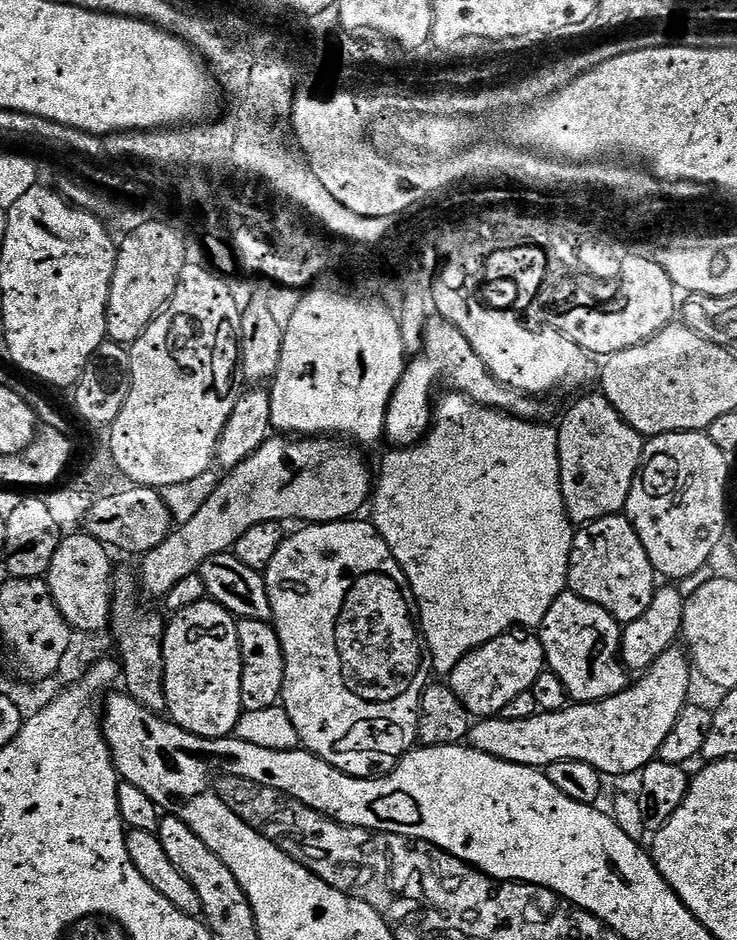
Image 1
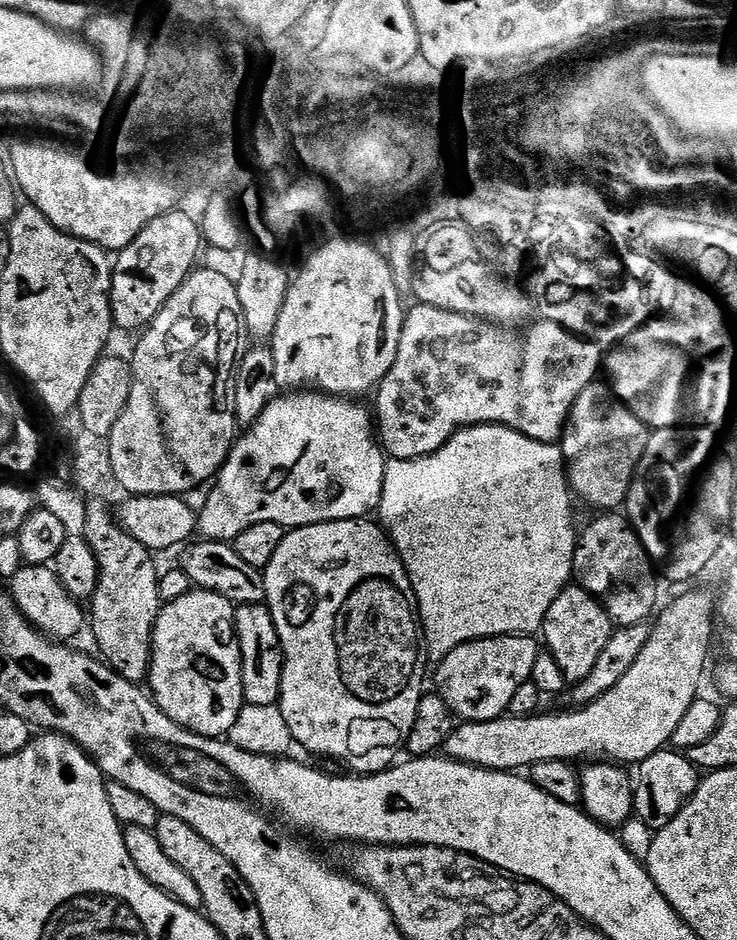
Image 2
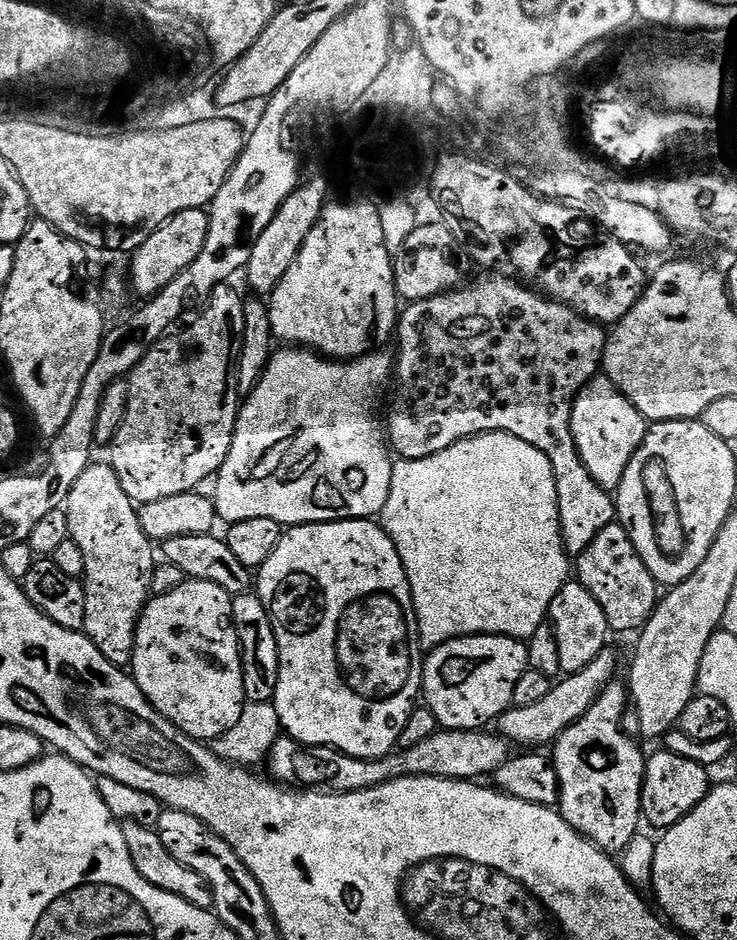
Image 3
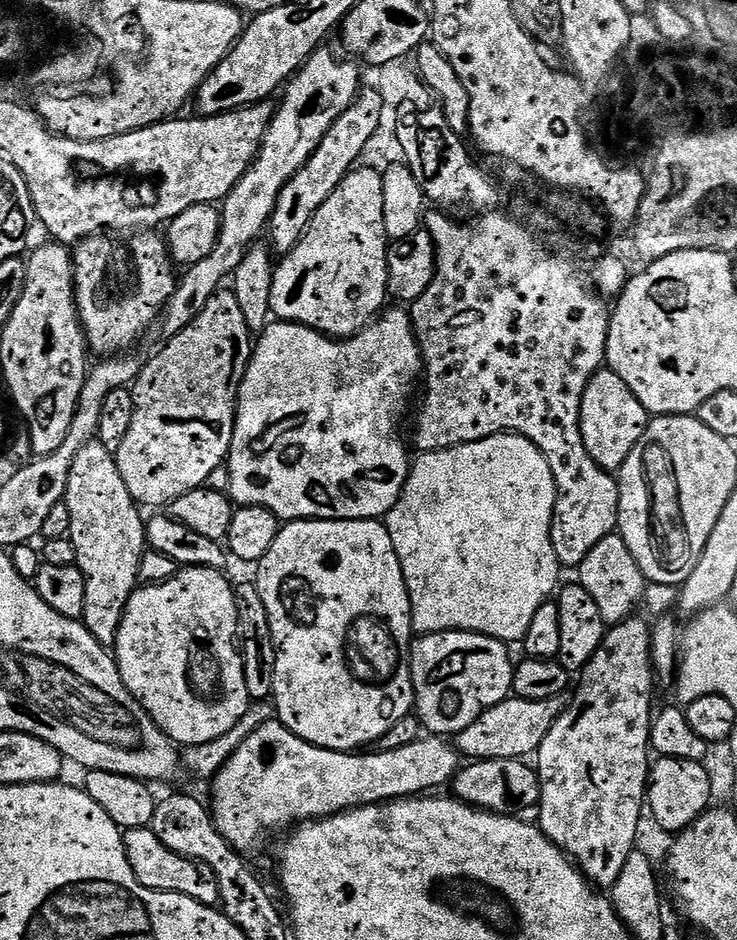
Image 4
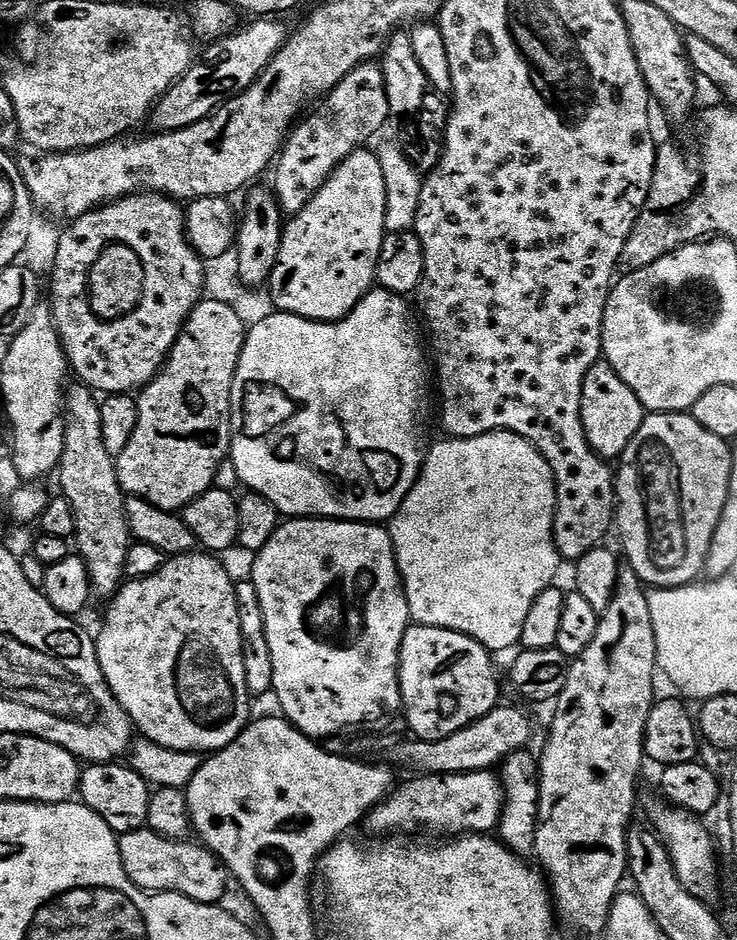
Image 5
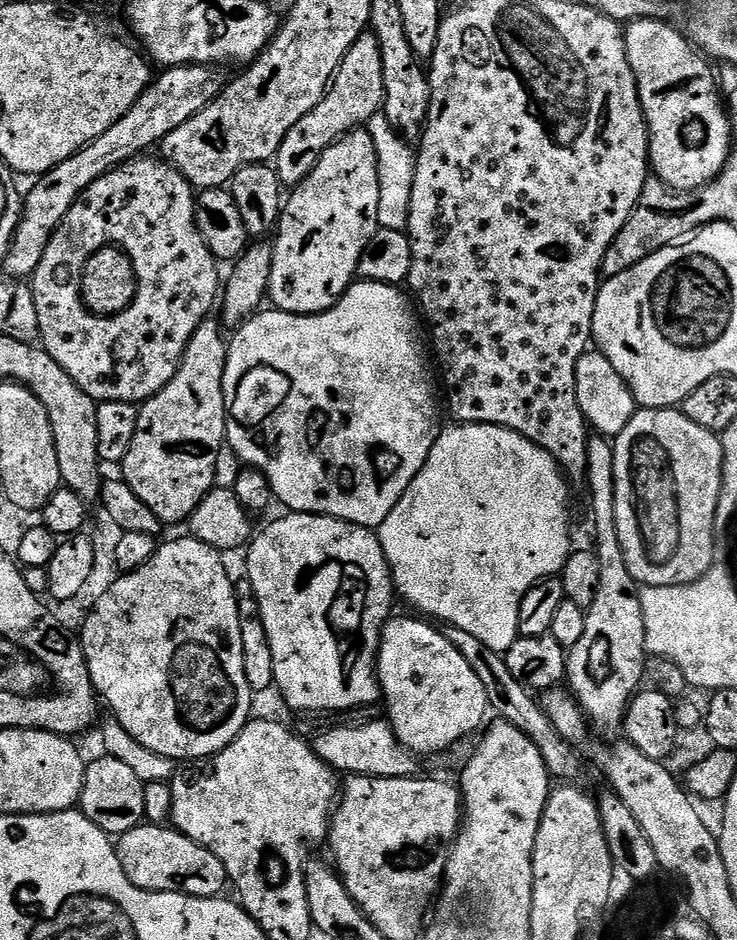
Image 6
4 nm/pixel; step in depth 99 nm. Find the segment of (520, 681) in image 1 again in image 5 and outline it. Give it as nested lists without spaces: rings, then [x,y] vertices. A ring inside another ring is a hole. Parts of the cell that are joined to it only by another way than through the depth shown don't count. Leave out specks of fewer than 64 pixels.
[[[413,623],[400,647],[402,719],[417,740],[450,738],[501,703],[493,653],[461,632]]]

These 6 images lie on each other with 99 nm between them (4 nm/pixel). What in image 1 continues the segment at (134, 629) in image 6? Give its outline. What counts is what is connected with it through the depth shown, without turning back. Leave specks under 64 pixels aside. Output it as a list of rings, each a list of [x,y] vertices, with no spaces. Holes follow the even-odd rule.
[[[211,598],[194,602],[186,610],[175,613],[164,629],[164,669],[166,670],[167,715],[173,724],[207,740],[231,737],[240,720],[242,694],[242,654],[238,642],[238,620]]]

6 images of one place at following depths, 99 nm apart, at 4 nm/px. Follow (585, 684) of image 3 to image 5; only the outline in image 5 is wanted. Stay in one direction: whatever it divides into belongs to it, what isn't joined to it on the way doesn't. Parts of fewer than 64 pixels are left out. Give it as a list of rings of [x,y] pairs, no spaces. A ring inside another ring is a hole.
[[[497,706],[490,714],[470,722],[462,730],[441,740],[405,739],[394,748],[396,760],[420,774],[441,776],[459,772],[487,772],[495,769],[509,754],[529,747],[532,740],[532,720],[520,708]]]

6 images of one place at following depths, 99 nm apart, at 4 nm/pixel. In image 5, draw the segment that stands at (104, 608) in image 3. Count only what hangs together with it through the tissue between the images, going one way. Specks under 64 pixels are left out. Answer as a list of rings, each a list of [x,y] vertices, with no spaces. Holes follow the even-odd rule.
[[[79,382],[73,385],[64,397],[66,423],[64,453],[58,469],[59,491],[72,504],[76,519],[74,544],[80,547],[77,548],[78,555],[86,562],[93,593],[97,597],[111,598],[122,587],[121,581],[126,576],[124,563],[129,545],[133,543],[128,520],[124,517],[126,493],[120,486],[116,461],[102,442],[102,414],[97,393]]]

